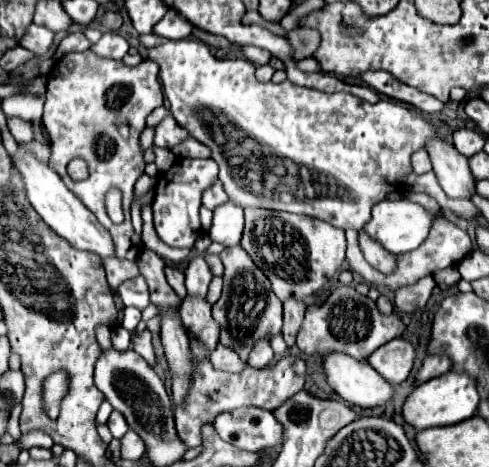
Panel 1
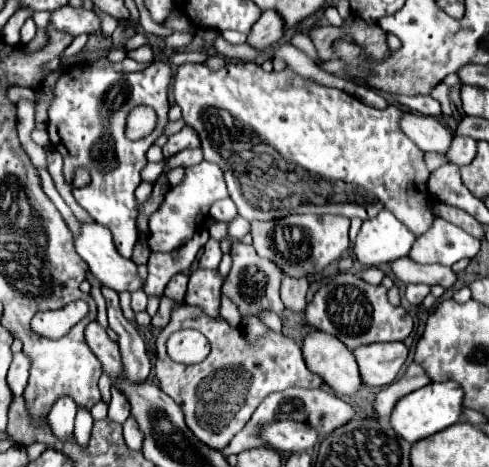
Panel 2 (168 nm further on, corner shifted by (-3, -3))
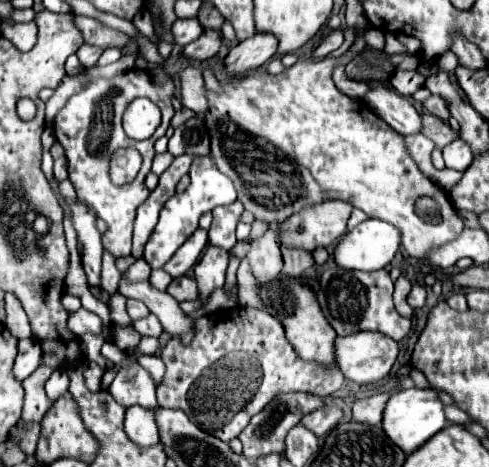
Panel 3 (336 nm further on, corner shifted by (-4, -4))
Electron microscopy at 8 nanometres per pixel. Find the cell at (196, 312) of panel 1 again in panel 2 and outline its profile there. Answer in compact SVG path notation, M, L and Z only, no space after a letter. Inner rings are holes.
M197 269L189 277L185 303L195 305L207 317L217 319L219 317L219 307L221 307L221 295L219 295L221 283L223 283L223 279L221 279L219 271L199 271Z

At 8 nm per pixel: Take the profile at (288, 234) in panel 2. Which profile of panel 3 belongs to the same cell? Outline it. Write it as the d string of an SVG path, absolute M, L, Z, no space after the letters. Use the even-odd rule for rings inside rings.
M324 200L320 204L312 204L312 206L304 206L300 212L296 212L292 218L288 218L278 234L278 242L280 244L288 244L290 248L304 248L308 252L312 252L316 246L330 246L336 244L340 240L340 236L346 234L346 222L350 218L352 212L352 204L344 202L344 200Z

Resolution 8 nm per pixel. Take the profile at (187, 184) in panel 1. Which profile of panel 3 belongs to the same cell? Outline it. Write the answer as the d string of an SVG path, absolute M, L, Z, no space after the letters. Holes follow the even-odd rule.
M200 156L200 158L192 160L190 178L192 178L192 182L190 182L188 190L182 194L174 194L160 210L160 220L158 220L156 228L152 230L152 236L148 238L146 250L144 250L144 260L150 264L150 268L162 268L174 256L174 252L184 244L184 240L198 228L198 218L204 212L210 212L216 206L232 204L236 200L236 188L232 184L232 180L216 168L216 164L210 156Z

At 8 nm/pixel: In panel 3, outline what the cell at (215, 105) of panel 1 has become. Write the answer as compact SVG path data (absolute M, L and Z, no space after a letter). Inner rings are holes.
M324 58L324 60L318 60L318 62L314 62L314 60L296 62L292 68L288 68L282 74L276 74L276 76L266 74L266 72L256 72L256 74L246 74L246 76L240 76L240 78L230 78L228 82L222 84L224 86L222 94L216 94L216 92L208 90L206 96L208 96L210 110L204 114L204 118L206 118L208 130L210 130L210 138L212 138L212 154L210 156L216 162L216 166L220 168L220 172L224 172L226 176L232 178L234 186L236 186L236 192L238 192L238 200L244 204L244 208L248 212L252 212L260 220L284 222L288 216L292 216L294 212L302 210L308 204L316 204L316 202L322 202L322 200L328 200L328 198L342 198L342 200L348 200L354 208L364 210L370 218L380 218L380 220L400 228L400 238L402 238L404 250L412 258L424 258L428 252L432 252L432 250L456 240L464 230L464 222L458 216L458 212L452 208L452 202L446 198L446 192L440 186L436 186L434 182L430 184L430 180L418 170L418 166L414 164L414 160L410 158L410 154L406 150L404 138L396 130L392 130L384 120L380 120L380 116L376 116L364 102L352 100L352 98L344 96L336 86L332 86L332 72L340 64L340 60L342 58ZM422 196L432 196L434 198L432 210L416 208L416 202Z

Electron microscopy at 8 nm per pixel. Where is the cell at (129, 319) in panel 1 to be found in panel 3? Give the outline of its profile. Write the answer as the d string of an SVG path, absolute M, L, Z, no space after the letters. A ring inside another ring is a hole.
M148 316L148 318L142 318L142 320L136 320L134 322L134 328L142 334L142 336L154 336L154 338L160 338L162 334L162 324L160 320L156 320L156 316Z

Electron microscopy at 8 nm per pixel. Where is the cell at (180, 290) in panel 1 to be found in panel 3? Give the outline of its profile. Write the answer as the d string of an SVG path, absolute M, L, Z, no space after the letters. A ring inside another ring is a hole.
M188 276L174 278L172 284L168 286L168 294L174 296L178 302L184 302L184 300L198 300L198 298L200 298L196 280L194 280L194 278L188 278Z

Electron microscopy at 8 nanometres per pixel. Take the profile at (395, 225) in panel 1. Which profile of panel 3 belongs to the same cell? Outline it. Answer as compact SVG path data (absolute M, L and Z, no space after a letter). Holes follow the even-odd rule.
M370 218L346 232L334 248L334 262L348 270L380 270L400 248L400 232L384 220Z

